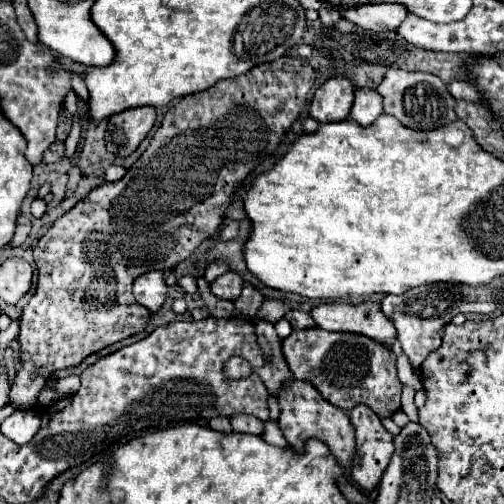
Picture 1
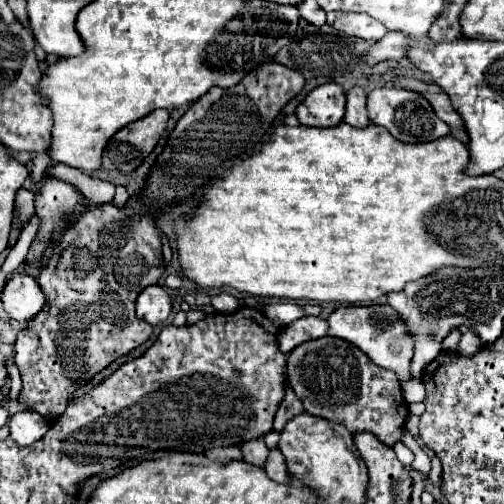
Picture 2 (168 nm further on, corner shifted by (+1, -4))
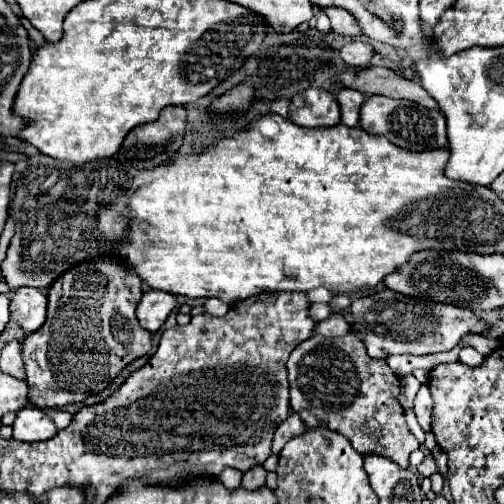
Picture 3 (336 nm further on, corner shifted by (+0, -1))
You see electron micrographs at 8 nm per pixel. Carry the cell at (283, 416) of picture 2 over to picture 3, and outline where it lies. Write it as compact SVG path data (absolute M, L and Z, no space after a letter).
M290 412L288 418L278 426L278 430L274 432L274 442L272 442L272 452L278 454L282 450L282 446L296 434L304 432L304 422L302 418L298 418L298 414Z

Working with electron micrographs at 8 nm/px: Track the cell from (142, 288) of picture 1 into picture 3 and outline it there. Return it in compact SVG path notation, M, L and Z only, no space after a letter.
M162 290L144 292L136 308L140 326L150 332L156 332L168 318L168 314L174 310L174 306L176 306L176 296L170 292L162 292Z

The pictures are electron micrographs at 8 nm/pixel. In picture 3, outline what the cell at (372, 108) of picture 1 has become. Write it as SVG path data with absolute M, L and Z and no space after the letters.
M342 88L338 94L338 104L342 110L342 124L346 126L358 126L358 118L360 118L360 106L366 100L366 94L358 94L358 90L350 90L350 88Z

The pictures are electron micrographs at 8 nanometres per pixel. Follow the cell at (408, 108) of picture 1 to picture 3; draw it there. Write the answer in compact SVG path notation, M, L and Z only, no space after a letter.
M370 96L366 106L360 108L360 126L372 134L386 136L392 144L404 150L432 150L448 146L446 118L438 110L428 110L410 100L390 100L386 96Z

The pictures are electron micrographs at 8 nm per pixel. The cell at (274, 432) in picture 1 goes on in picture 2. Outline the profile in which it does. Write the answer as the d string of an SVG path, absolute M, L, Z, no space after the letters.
M275 449L275 451L269 453L267 463L265 463L265 473L267 473L269 479L273 479L273 481L277 481L277 483L285 483L285 485L291 483L289 473L287 473L287 469L285 469L285 459L281 457L279 449Z

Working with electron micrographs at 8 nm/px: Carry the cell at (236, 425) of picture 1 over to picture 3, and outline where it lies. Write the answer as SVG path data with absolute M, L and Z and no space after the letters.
M260 464L260 466L254 466L254 468L250 468L244 476L242 476L242 488L246 488L246 490L256 490L256 488L260 488L262 484L264 484L264 480L266 480L266 470L264 470L264 466Z

